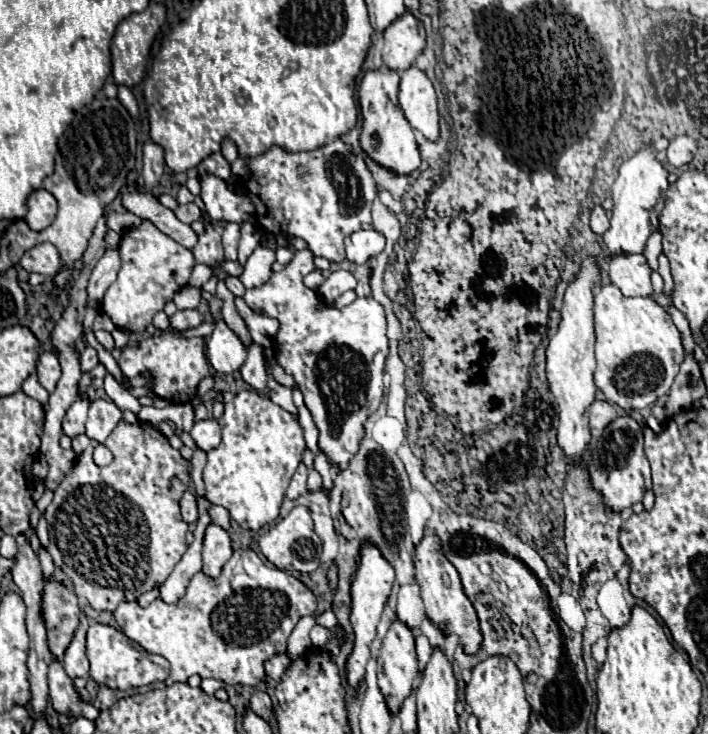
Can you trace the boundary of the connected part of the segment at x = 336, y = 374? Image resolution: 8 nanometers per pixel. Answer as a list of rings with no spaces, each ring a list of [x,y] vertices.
[[[310,250],[296,252],[282,272],[274,272],[264,286],[248,290],[244,300],[250,308],[260,308],[266,316],[280,322],[274,346],[276,360],[304,394],[304,404],[320,430],[320,450],[324,450],[336,468],[342,468],[358,452],[364,422],[376,412],[384,394],[382,366],[388,356],[386,316],[372,296],[356,298],[342,310],[324,304],[316,292],[302,284],[304,274],[316,270],[312,258]]]

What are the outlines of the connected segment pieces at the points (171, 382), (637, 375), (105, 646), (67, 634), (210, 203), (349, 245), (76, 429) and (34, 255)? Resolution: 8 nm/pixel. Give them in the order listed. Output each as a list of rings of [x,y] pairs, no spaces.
[[[172,334],[144,338],[144,340],[136,342],[136,348],[126,346],[122,350],[118,366],[128,378],[150,376],[152,392],[174,404],[192,402],[200,380],[210,376],[210,362],[206,358],[204,340],[202,338],[176,338]]]
[[[602,286],[594,296],[594,334],[594,382],[610,404],[618,404],[624,410],[638,410],[656,404],[668,394],[685,352],[670,314],[652,296],[626,298],[618,286]]]
[[[92,624],[88,628],[86,656],[90,660],[90,678],[100,686],[108,686],[112,690],[128,690],[136,686],[164,682],[170,674],[170,664],[166,658],[148,654],[122,630],[116,630],[114,626],[106,626],[106,624]]]
[[[46,584],[42,598],[42,616],[46,618],[46,630],[50,638],[50,650],[54,658],[64,658],[64,650],[70,644],[78,626],[80,606],[76,594],[62,584]]]
[[[204,174],[200,178],[202,200],[212,222],[244,222],[256,216],[254,204],[248,196],[234,194],[226,182],[214,174]]]
[[[374,228],[358,230],[346,238],[346,258],[350,262],[362,264],[368,258],[380,254],[382,250],[384,250],[384,236]]]
[[[86,396],[78,398],[66,412],[64,422],[62,422],[62,432],[68,434],[70,438],[84,434],[84,424],[86,424],[86,412],[88,412],[90,400]]]
[[[44,242],[44,244],[38,244],[32,250],[28,250],[22,256],[20,266],[26,272],[38,272],[38,274],[44,274],[44,276],[56,276],[60,272],[60,268],[62,268],[62,262],[60,262],[60,254],[58,254],[56,246]]]

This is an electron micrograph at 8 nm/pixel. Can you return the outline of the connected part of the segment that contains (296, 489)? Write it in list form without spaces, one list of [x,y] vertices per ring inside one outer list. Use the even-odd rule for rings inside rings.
[[[300,464],[298,470],[296,470],[296,474],[292,476],[290,488],[288,488],[288,492],[286,492],[286,496],[288,496],[290,500],[296,500],[296,498],[300,498],[300,496],[304,496],[304,494],[308,492],[308,490],[306,490],[306,478],[308,478],[308,468],[306,468],[304,464]]]

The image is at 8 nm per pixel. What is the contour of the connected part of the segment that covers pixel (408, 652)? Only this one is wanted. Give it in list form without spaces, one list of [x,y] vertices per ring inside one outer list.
[[[400,618],[392,620],[386,636],[382,638],[382,646],[376,656],[376,662],[378,662],[378,686],[386,698],[390,712],[398,712],[402,700],[412,692],[414,678],[420,674],[416,648],[414,648],[414,636],[412,636],[410,628]]]

